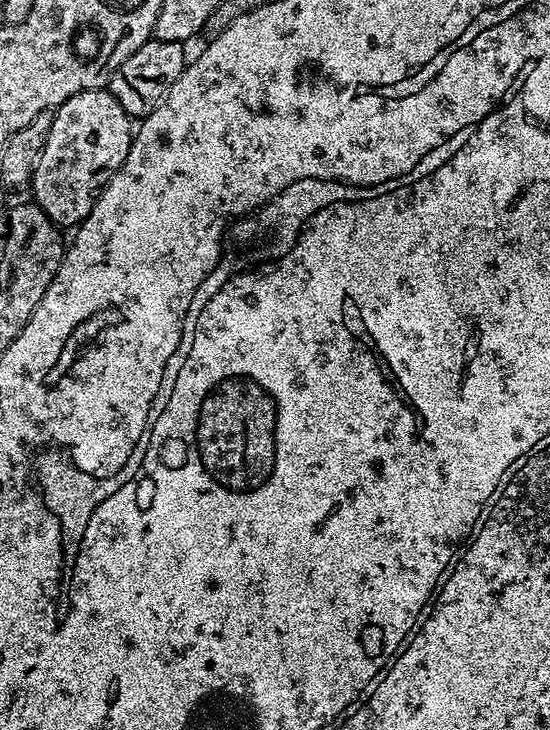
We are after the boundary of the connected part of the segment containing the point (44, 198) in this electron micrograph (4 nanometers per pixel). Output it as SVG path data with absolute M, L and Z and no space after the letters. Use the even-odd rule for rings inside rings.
M107 87L74 94L74 98L62 102L55 109L55 114L54 126L50 126L50 138L46 138L46 150L42 150L42 158L38 158L38 166L32 175L30 192L36 195L33 196L34 203L57 226L78 226L88 217L90 210L94 210L96 199L108 179L120 169L122 162L126 162L126 154L130 154L134 135L134 120Z

